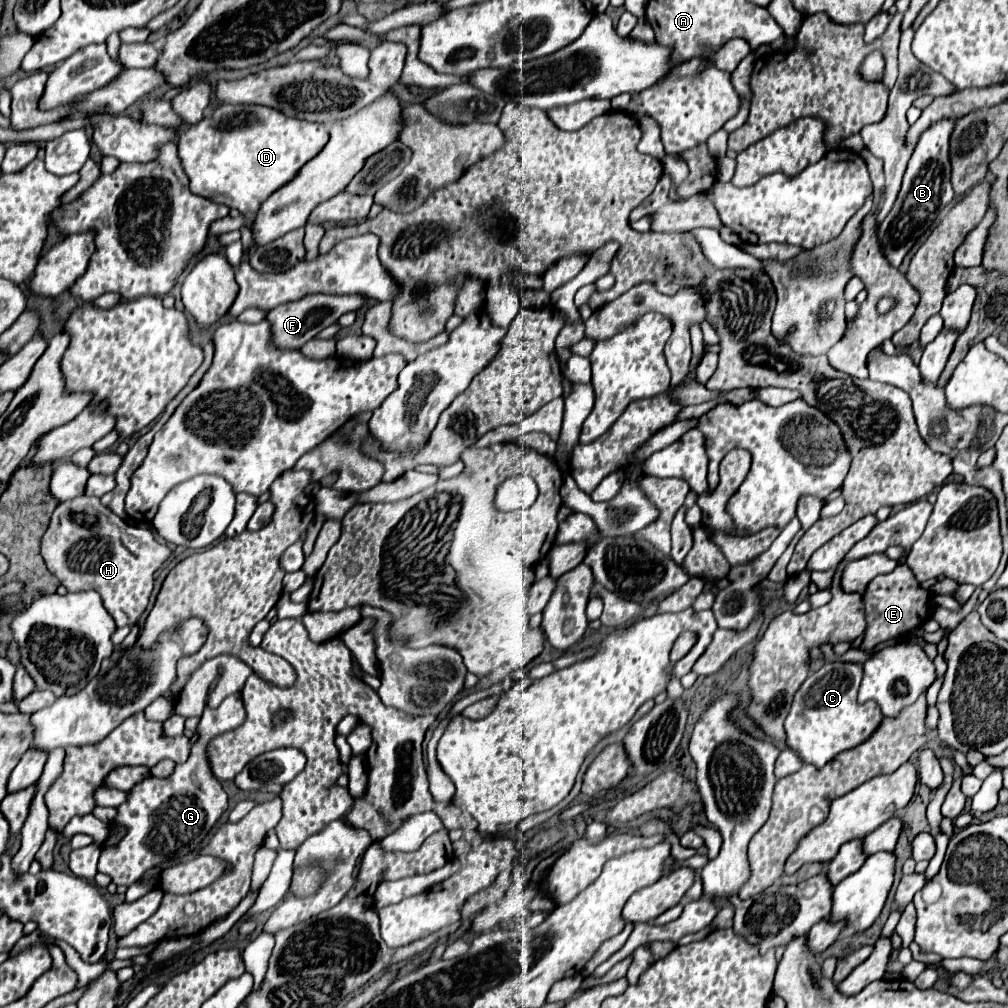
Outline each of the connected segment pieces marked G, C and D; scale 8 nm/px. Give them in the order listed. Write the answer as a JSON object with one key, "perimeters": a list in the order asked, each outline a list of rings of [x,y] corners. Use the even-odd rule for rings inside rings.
{"perimeters":[[[[240,694],[228,696],[216,710],[202,714],[196,730],[198,740],[192,744],[190,756],[184,764],[176,764],[174,772],[166,778],[148,776],[128,792],[126,802],[118,806],[118,814],[112,822],[116,828],[124,828],[126,834],[116,846],[102,847],[97,865],[99,872],[109,875],[117,886],[130,886],[152,866],[160,866],[164,862],[176,864],[200,848],[202,840],[208,838],[220,816],[228,810],[228,796],[222,784],[212,776],[206,748],[218,734],[240,726],[244,716],[246,712]]],[[[826,662],[818,672],[810,674],[796,692],[790,714],[784,722],[786,744],[796,750],[806,764],[822,768],[836,754],[862,744],[878,728],[882,720],[880,706],[876,702],[856,702],[862,674],[862,664]]],[[[222,104],[210,118],[188,126],[178,136],[180,164],[190,178],[190,192],[238,208],[252,216],[260,204],[314,158],[328,142],[324,124],[288,118],[264,106]]]]}

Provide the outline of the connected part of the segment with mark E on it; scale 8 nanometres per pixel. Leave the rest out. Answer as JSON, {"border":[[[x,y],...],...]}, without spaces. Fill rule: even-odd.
{"border":[[[906,564],[898,566],[890,574],[876,576],[868,584],[866,592],[862,594],[862,604],[866,612],[866,632],[864,632],[860,649],[864,651],[871,651],[872,646],[876,648],[882,642],[888,642],[888,640],[894,640],[918,630],[934,614],[932,594],[916,580],[914,572]]]}

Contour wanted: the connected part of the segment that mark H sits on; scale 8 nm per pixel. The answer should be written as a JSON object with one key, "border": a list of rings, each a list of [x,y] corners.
{"border":[[[88,498],[80,500],[66,500],[60,502],[52,514],[50,526],[42,538],[42,558],[48,566],[48,570],[60,580],[62,586],[66,586],[68,592],[80,592],[80,590],[96,590],[102,596],[102,602],[106,610],[116,620],[116,626],[134,626],[142,612],[146,610],[152,586],[154,586],[154,572],[162,566],[162,562],[170,556],[168,546],[160,544],[154,538],[154,532],[140,526],[130,526],[116,514],[112,514],[102,504],[90,502]]]}

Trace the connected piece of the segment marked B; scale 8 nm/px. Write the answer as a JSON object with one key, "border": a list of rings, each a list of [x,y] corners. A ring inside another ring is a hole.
{"border":[[[940,120],[920,136],[914,154],[906,166],[898,198],[890,214],[878,226],[878,242],[882,254],[886,256],[892,268],[898,268],[902,264],[904,256],[910,252],[916,240],[930,228],[938,212],[954,198],[950,186],[950,160],[948,160],[948,140],[950,140],[952,126],[954,126],[952,120]]]}

